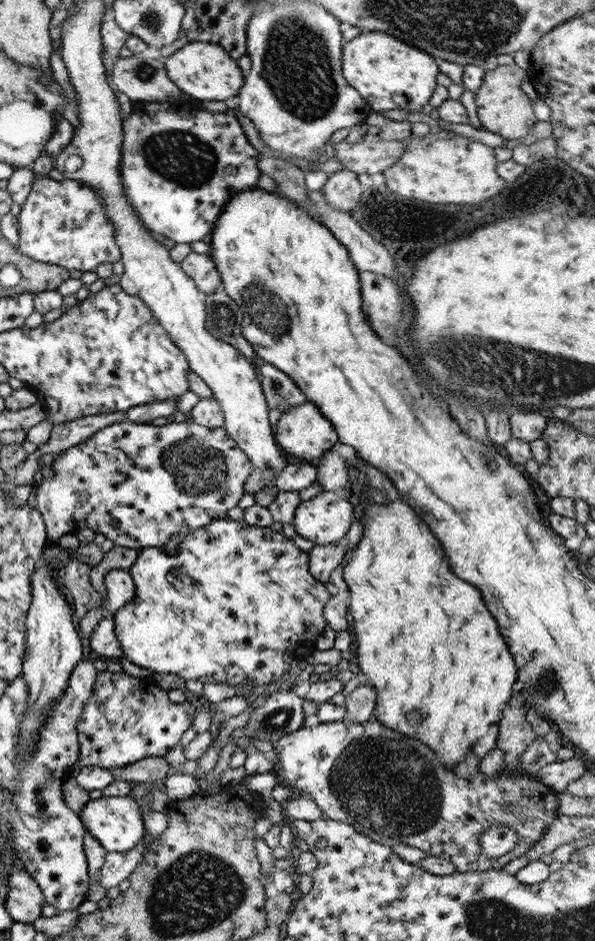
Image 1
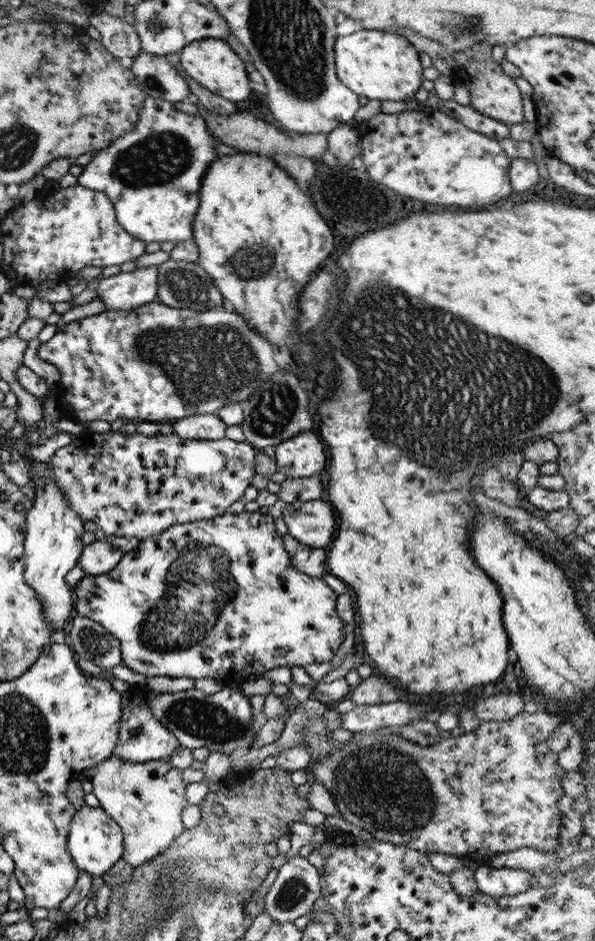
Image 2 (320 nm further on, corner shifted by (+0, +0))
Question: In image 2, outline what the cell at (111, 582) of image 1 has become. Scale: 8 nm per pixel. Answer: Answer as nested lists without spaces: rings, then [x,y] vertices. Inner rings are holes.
[[[94,539],[89,546],[82,548],[77,565],[86,575],[98,575],[113,570],[121,556],[119,550],[115,550],[104,540]]]

